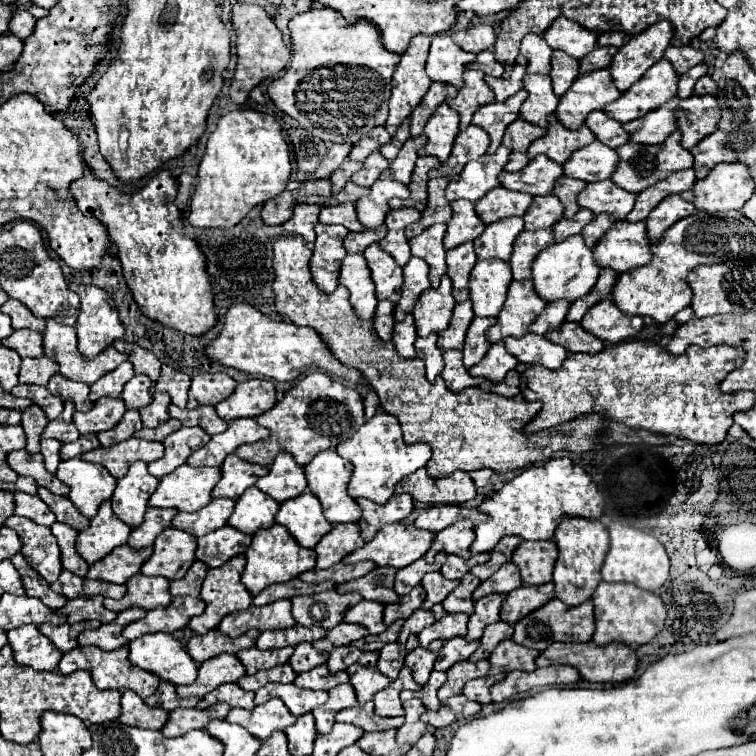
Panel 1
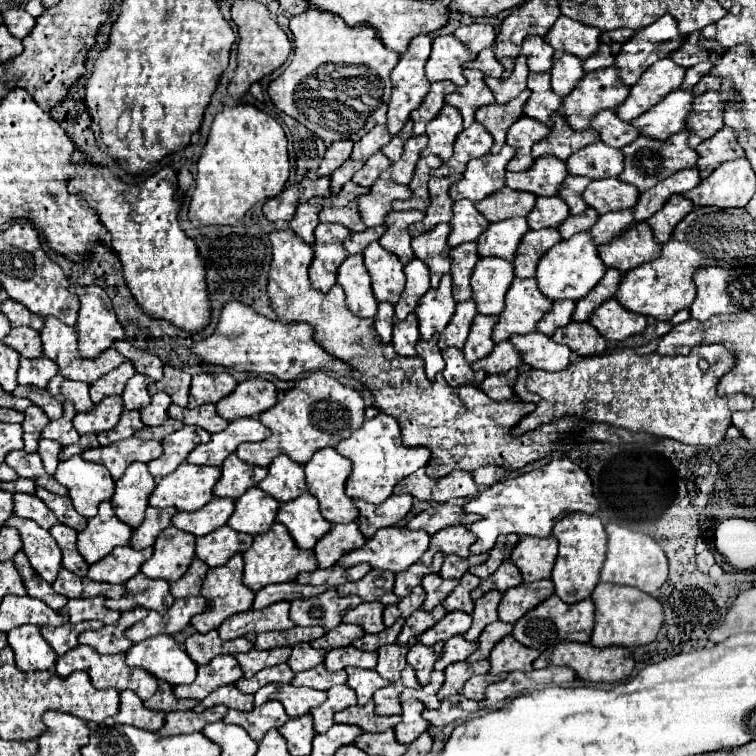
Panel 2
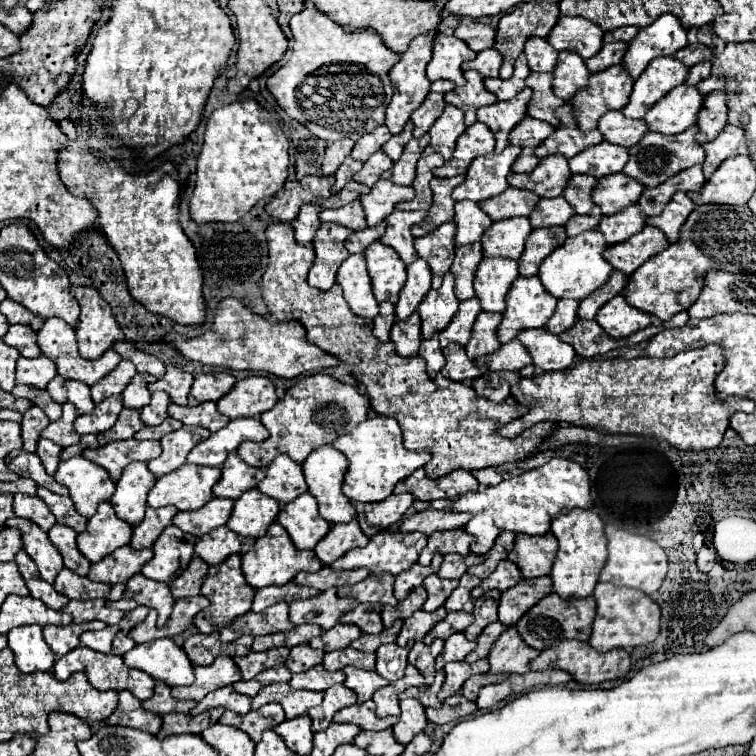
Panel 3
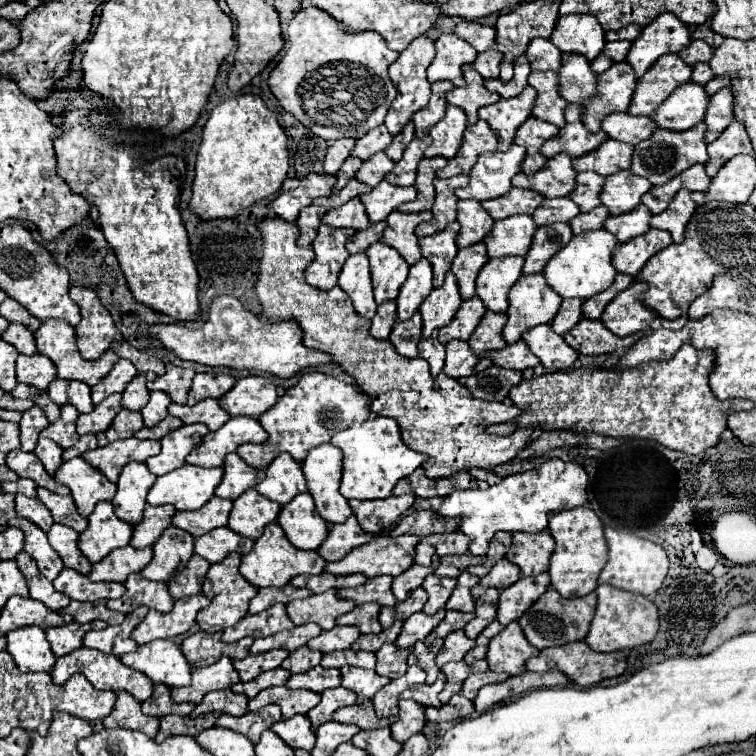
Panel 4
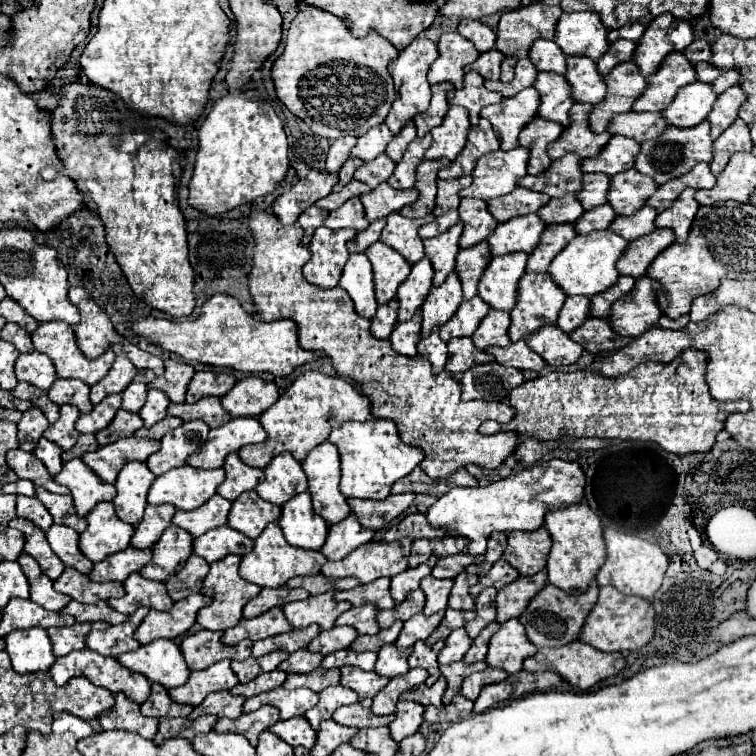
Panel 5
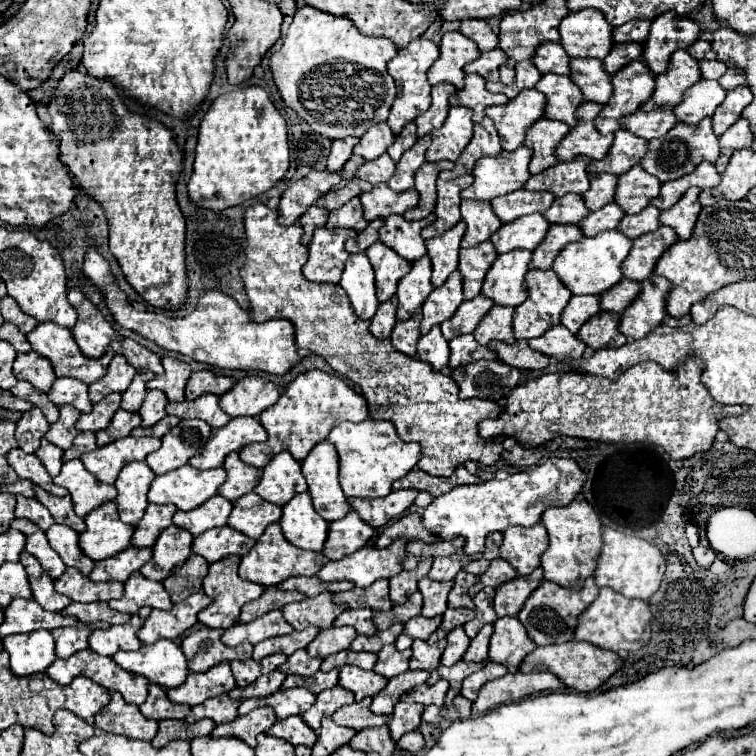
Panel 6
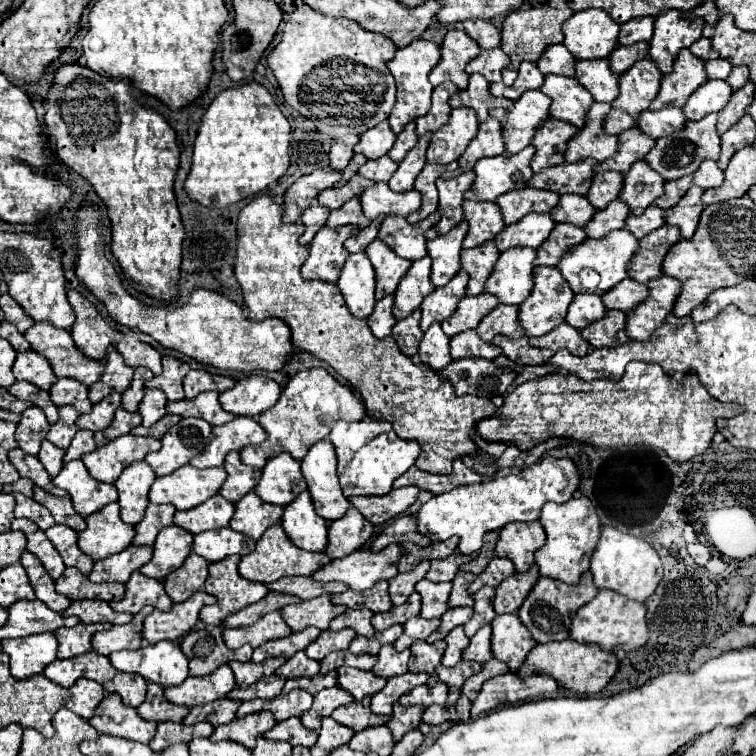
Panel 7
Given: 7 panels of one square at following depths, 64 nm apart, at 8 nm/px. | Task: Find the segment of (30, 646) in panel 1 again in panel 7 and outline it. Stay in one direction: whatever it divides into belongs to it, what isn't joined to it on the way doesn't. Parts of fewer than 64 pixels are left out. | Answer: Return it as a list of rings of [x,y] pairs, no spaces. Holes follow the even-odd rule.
[[[32,634],[28,638],[10,638],[2,642],[4,652],[10,656],[10,672],[14,678],[30,678],[42,674],[44,668],[56,660],[58,642],[54,634]]]

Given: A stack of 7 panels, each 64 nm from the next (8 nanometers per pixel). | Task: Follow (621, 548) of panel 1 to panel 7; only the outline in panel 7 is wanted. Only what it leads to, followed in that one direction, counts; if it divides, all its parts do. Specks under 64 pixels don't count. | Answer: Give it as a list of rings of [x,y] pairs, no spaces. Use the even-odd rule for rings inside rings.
[[[606,526],[602,528],[600,542],[592,556],[590,572],[598,588],[608,588],[618,594],[624,594],[630,600],[644,602],[650,594],[654,594],[658,582],[662,580],[662,562],[658,552],[646,540],[624,534],[618,528]]]

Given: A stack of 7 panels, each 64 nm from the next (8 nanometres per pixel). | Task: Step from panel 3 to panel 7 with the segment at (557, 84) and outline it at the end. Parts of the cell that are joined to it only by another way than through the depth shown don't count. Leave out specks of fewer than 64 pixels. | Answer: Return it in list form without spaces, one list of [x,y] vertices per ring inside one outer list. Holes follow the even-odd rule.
[[[576,60],[574,78],[592,94],[594,102],[612,102],[618,96],[618,74],[608,66],[608,60]]]

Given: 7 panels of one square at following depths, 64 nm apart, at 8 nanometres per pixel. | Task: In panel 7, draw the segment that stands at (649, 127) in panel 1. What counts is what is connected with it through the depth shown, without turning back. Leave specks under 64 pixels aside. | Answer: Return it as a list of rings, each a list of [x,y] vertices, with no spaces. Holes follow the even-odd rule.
[[[708,80],[700,88],[696,88],[696,92],[688,98],[688,102],[682,108],[684,116],[688,120],[700,120],[706,114],[724,108],[730,96],[732,96],[732,88],[724,80]]]

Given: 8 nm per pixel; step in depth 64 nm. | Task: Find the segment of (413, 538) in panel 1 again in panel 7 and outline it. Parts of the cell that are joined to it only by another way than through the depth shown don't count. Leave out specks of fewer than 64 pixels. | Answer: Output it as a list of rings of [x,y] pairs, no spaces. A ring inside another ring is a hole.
[[[390,544],[380,552],[356,550],[340,560],[332,560],[312,574],[318,582],[344,582],[352,590],[368,590],[378,580],[390,580],[398,574],[400,544]]]

